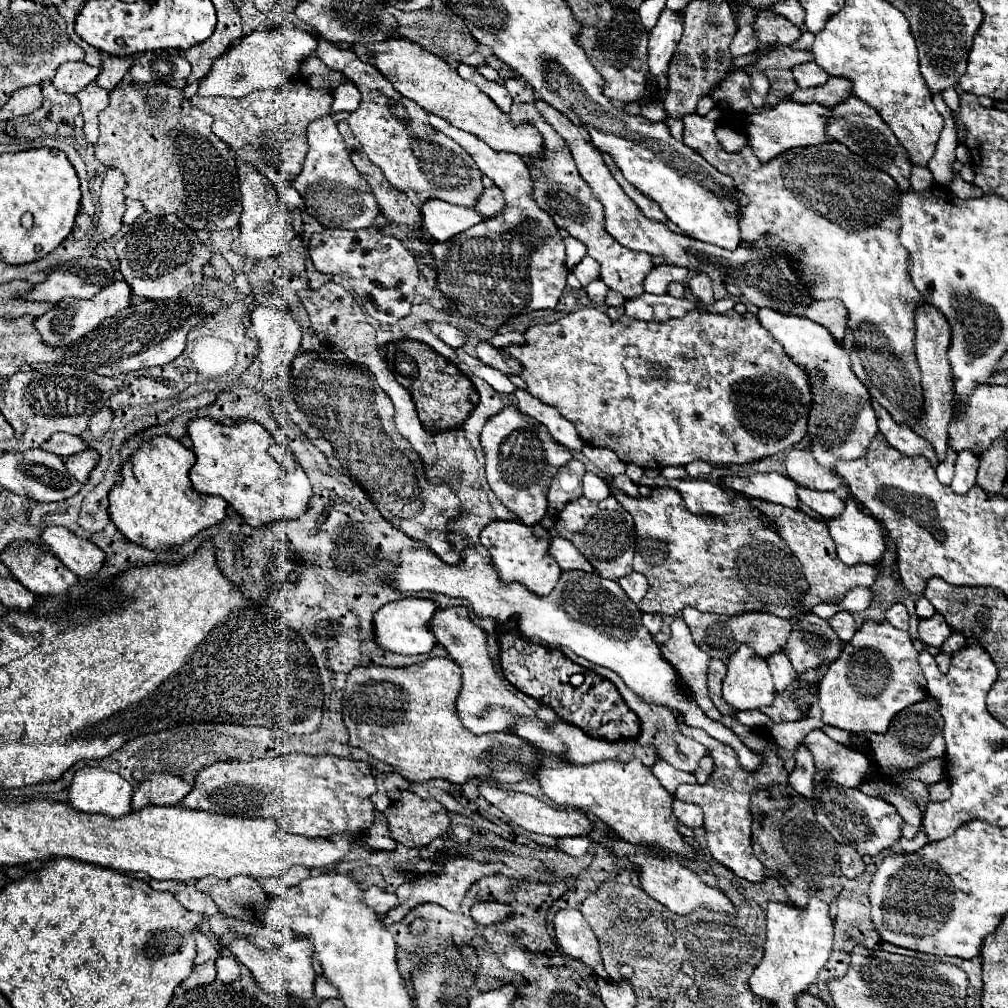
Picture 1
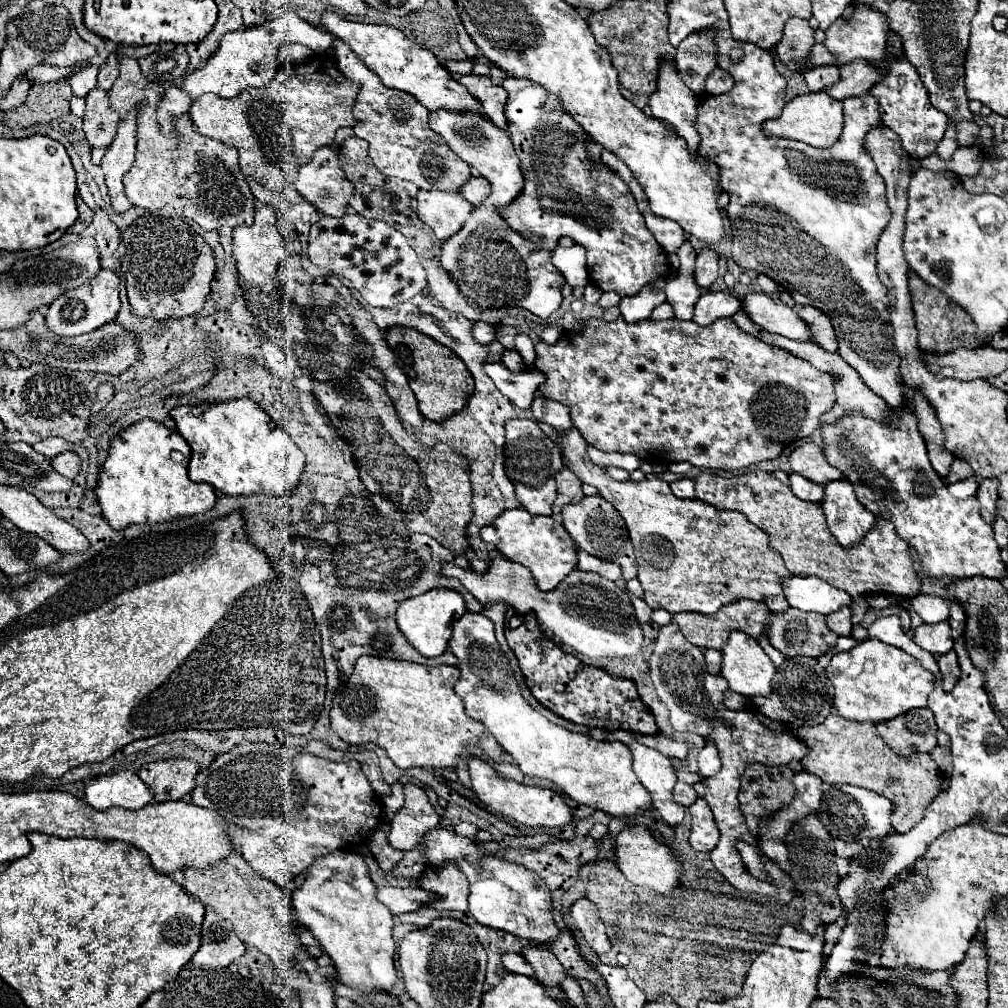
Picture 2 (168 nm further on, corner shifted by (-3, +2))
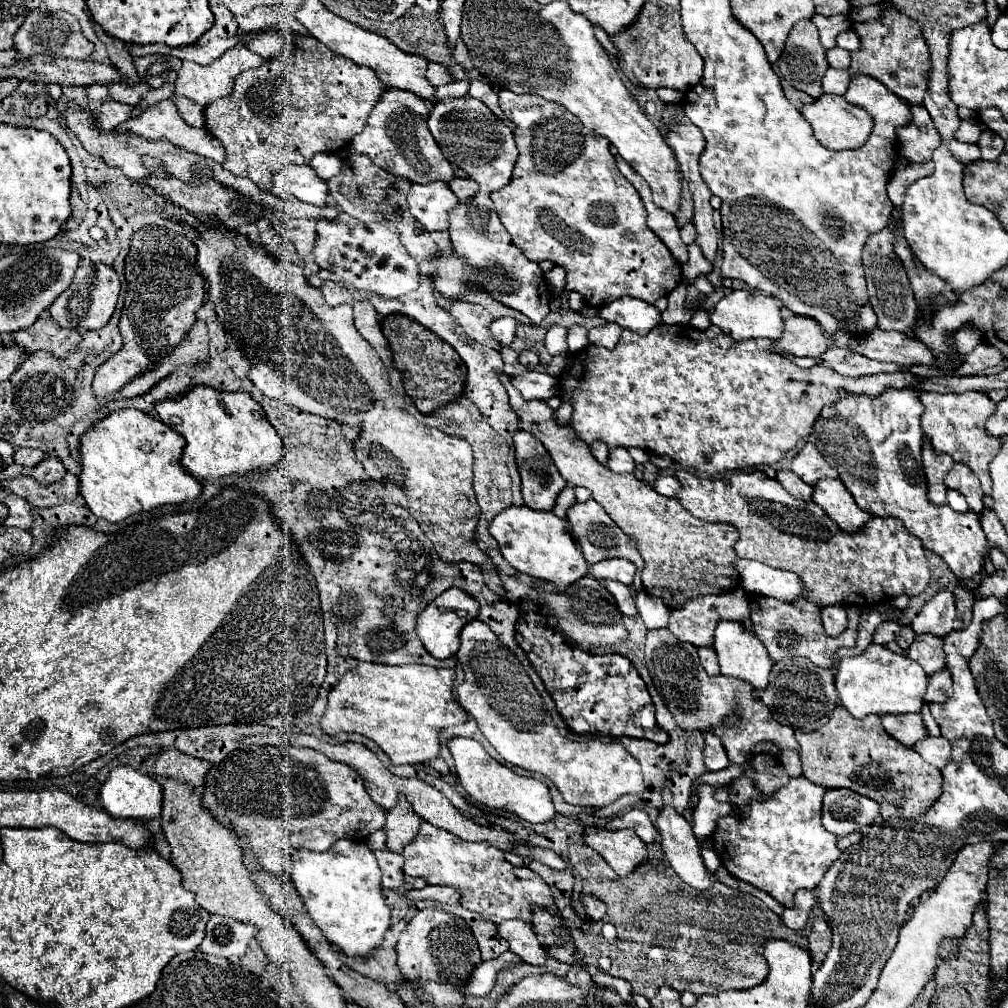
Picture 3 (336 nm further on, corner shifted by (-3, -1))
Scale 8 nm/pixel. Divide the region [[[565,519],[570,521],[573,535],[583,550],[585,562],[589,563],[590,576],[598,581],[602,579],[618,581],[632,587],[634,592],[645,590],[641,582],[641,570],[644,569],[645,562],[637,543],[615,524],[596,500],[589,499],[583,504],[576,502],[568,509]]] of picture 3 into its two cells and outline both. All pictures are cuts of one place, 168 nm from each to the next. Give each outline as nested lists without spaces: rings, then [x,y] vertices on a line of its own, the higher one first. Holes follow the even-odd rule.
[[[589,499],[583,504],[576,502],[568,509],[565,519],[570,521],[573,535],[577,538],[581,550],[583,550],[585,562],[589,563],[589,565],[607,559],[626,559],[633,562],[636,565],[637,572],[631,585],[632,590],[634,592],[645,590],[641,582],[641,570],[644,569],[645,562],[640,555],[637,543],[615,524],[614,520],[608,516],[608,513],[604,511],[604,508],[596,500]]]
[[[607,559],[589,565],[590,576],[598,581],[615,580],[629,587],[633,584],[636,572],[636,565],[626,559]]]

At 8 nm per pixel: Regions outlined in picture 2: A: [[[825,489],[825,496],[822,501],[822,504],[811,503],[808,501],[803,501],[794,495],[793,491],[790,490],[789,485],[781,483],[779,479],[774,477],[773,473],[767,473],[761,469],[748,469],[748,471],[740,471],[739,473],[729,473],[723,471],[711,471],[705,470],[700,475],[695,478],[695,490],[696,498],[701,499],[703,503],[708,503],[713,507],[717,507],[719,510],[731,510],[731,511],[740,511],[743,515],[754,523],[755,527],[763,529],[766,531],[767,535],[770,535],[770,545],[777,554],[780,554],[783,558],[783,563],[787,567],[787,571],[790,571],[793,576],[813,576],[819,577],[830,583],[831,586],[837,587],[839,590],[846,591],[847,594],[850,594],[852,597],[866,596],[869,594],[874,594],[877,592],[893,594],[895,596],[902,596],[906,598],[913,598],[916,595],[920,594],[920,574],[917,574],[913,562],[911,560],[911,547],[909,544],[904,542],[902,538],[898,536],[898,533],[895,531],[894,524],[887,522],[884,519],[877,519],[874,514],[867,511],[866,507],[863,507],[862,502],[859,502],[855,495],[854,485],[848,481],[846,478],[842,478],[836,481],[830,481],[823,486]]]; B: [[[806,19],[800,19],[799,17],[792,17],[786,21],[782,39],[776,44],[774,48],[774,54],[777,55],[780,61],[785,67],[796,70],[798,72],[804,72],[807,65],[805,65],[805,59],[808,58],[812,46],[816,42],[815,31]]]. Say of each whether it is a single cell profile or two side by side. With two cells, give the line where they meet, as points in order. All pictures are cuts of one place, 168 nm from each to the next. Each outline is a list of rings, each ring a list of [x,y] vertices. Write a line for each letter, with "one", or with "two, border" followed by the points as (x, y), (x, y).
A: two, border (821, 504), (829, 531), (846, 548), (858, 544), (871, 531), (877, 519)
B: one

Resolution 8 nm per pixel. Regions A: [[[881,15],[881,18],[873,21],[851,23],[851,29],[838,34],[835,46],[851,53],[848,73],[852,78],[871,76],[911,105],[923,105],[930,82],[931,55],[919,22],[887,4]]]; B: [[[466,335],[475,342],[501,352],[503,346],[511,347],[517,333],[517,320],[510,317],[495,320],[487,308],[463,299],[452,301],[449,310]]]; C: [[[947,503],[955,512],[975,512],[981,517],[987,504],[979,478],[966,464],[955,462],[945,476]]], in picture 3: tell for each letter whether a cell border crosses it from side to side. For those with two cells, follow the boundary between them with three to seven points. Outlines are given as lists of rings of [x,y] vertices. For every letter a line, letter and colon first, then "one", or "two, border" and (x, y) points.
A: two, border (850, 29), (855, 31), (859, 39), (859, 47), (850, 52)
B: two, border (494, 319), (488, 326), (488, 329), (502, 346)
C: two, border (947, 489), (958, 491), (969, 509)

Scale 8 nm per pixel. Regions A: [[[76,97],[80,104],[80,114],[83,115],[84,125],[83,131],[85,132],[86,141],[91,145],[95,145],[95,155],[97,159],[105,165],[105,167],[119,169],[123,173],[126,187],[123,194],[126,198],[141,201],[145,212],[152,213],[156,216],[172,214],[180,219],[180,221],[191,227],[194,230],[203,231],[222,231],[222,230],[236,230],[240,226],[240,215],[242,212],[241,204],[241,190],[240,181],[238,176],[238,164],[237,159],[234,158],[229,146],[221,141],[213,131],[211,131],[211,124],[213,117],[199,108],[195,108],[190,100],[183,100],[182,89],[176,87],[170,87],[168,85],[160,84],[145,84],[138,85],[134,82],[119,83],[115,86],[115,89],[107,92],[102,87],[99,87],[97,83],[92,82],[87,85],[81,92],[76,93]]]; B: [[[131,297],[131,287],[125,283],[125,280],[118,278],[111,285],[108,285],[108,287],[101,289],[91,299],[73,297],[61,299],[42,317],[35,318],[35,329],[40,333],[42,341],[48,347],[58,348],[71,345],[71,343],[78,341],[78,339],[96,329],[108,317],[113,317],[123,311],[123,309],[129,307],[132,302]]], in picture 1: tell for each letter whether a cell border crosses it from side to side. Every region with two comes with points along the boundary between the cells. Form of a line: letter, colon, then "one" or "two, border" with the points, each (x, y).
A: two, border (109, 92), (108, 104), (97, 115), (98, 132), (95, 144)
B: one

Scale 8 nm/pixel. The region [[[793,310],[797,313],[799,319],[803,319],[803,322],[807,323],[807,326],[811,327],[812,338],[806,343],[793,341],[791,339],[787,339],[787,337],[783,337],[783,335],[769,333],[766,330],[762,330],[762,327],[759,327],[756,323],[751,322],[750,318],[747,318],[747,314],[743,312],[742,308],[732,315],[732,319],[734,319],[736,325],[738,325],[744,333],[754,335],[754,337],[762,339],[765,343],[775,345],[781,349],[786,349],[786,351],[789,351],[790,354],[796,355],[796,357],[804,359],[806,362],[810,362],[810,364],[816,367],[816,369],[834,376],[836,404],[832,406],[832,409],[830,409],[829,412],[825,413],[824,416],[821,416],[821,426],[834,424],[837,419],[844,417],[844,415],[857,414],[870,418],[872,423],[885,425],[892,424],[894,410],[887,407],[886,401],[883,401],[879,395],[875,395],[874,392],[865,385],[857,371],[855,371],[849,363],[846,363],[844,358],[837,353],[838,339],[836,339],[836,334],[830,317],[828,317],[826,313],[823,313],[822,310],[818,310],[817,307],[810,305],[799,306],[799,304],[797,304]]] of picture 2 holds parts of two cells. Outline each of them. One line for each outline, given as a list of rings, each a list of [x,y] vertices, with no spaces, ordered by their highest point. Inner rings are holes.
[[[797,304],[793,310],[797,313],[799,319],[803,319],[803,322],[811,327],[811,341],[815,341],[818,346],[824,347],[827,351],[837,352],[838,339],[836,339],[831,319],[826,313],[810,305],[799,306]]]
[[[740,308],[737,313],[732,315],[732,319],[734,319],[736,325],[738,325],[744,333],[754,335],[754,337],[762,339],[765,343],[775,345],[781,349],[786,349],[786,351],[789,351],[790,354],[796,355],[796,357],[804,359],[806,362],[810,362],[810,364],[816,367],[816,369],[834,376],[836,404],[832,406],[832,409],[830,409],[829,412],[825,413],[824,416],[821,416],[821,426],[834,424],[837,419],[844,417],[844,415],[857,414],[870,418],[872,423],[885,425],[892,424],[894,410],[887,407],[886,401],[883,401],[879,395],[875,395],[874,392],[872,392],[872,390],[865,385],[857,371],[855,371],[849,363],[846,363],[844,358],[841,357],[839,353],[827,351],[824,347],[818,346],[818,343],[815,341],[810,340],[806,343],[801,343],[801,341],[787,339],[787,337],[783,337],[783,335],[769,333],[766,330],[762,330],[762,327],[759,327],[756,323],[751,322],[750,318],[747,318],[747,314],[743,312],[742,308]]]

